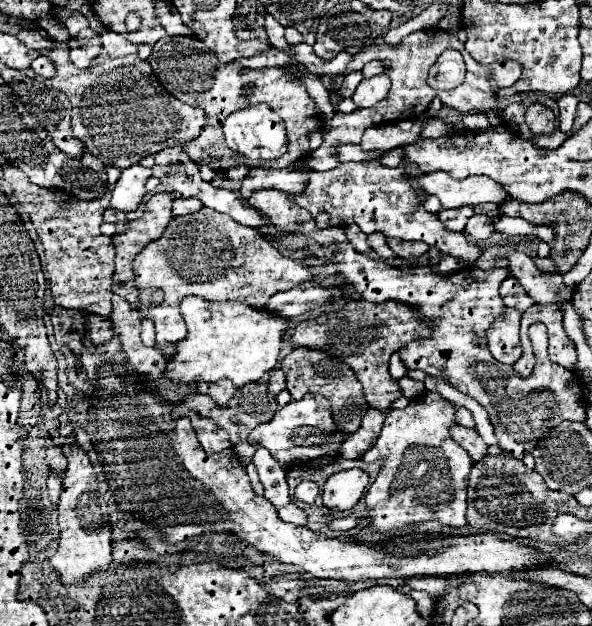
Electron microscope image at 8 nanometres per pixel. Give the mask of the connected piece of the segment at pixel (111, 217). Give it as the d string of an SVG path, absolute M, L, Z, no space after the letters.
M142 203L137 211L124 212L119 210L106 209L103 214L103 221L107 223L116 223L121 221L136 220L142 217L144 212L144 204Z

